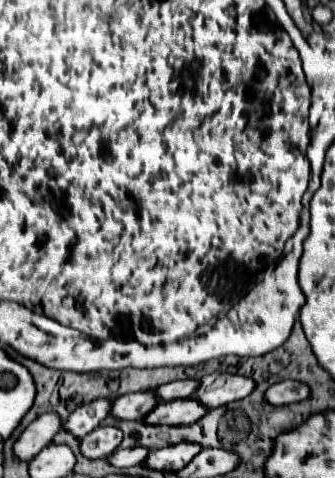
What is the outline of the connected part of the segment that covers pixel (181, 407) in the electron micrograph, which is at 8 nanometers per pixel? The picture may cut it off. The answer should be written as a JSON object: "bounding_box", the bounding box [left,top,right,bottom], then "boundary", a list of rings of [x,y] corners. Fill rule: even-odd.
{"bounding_box":[142,399,204,425],"boundary":[[[174,399],[174,403],[158,403],[142,421],[146,425],[192,425],[204,413],[204,407],[192,399]]]}

